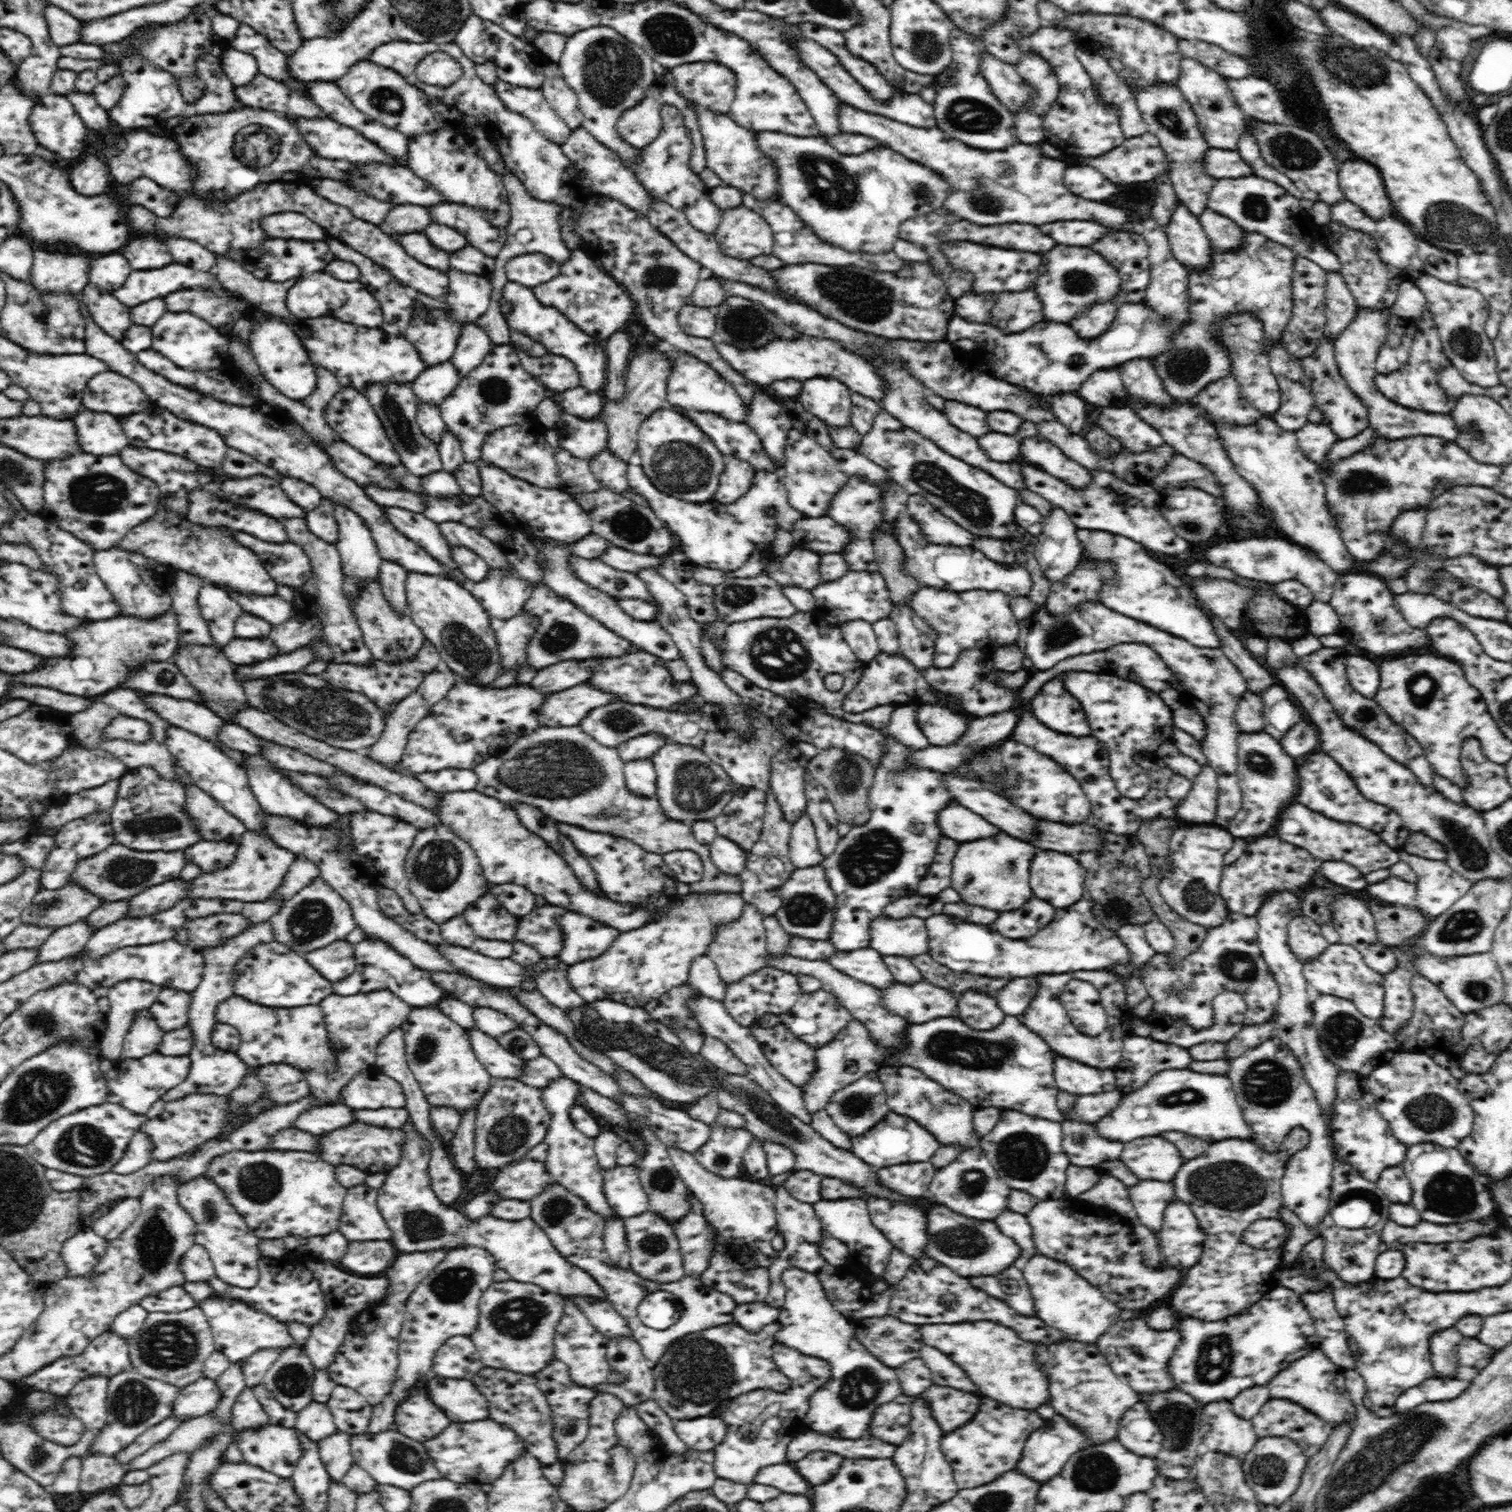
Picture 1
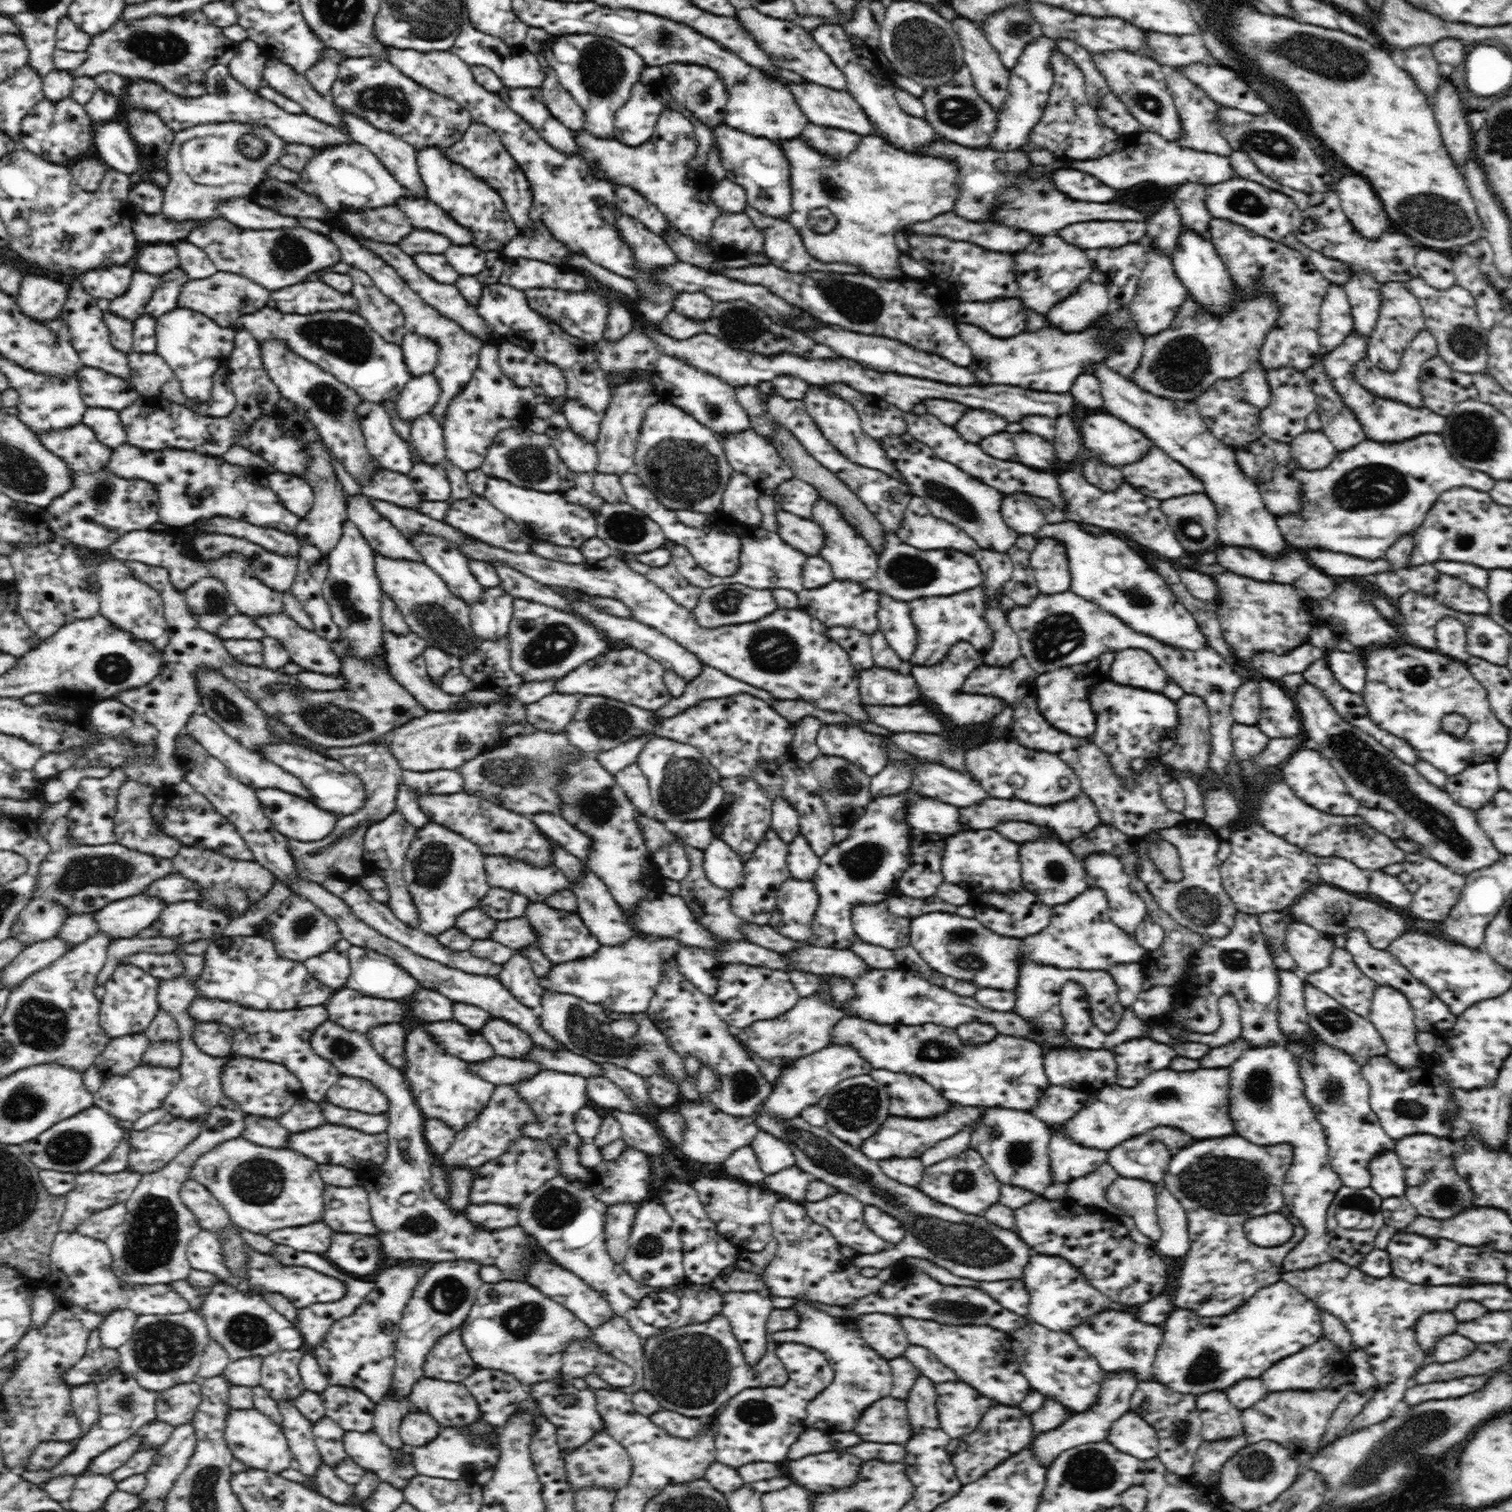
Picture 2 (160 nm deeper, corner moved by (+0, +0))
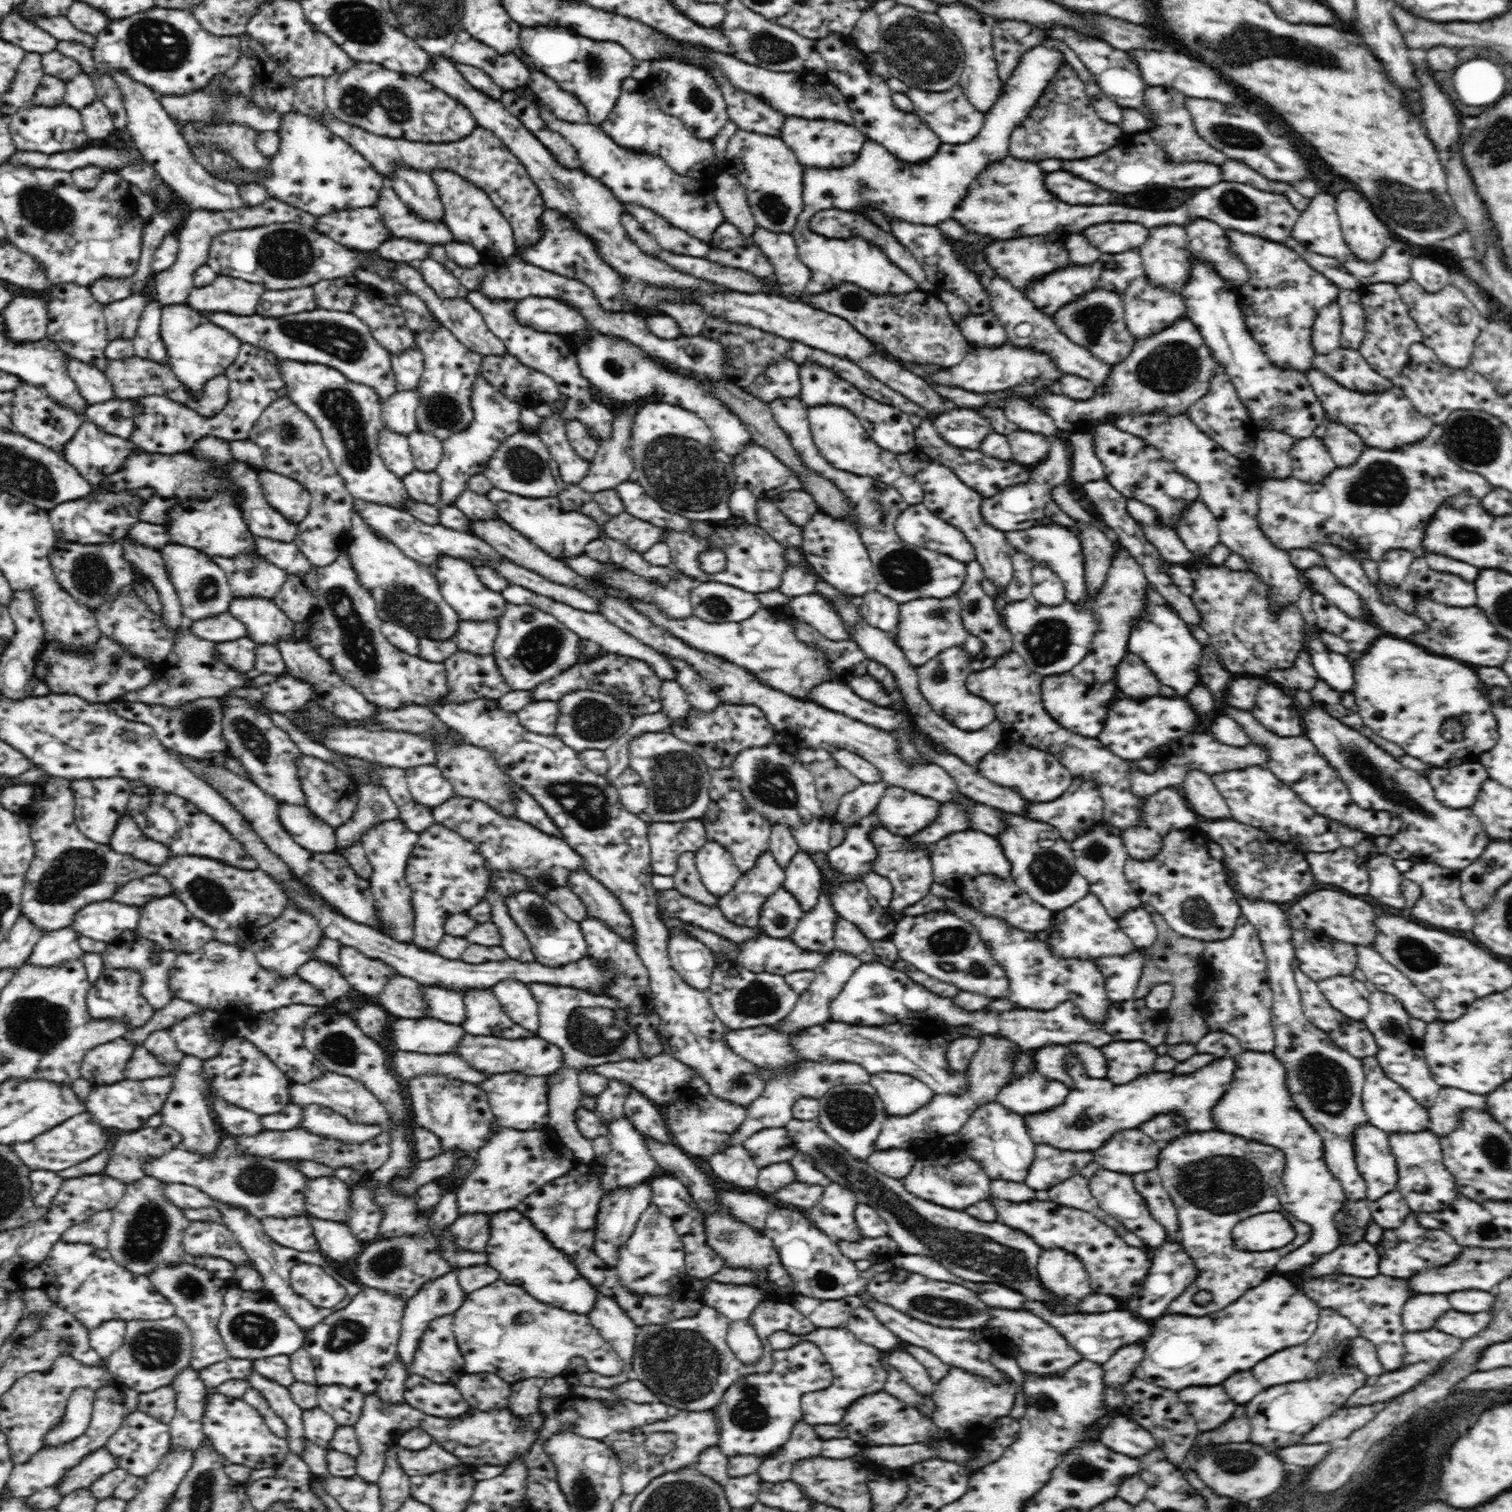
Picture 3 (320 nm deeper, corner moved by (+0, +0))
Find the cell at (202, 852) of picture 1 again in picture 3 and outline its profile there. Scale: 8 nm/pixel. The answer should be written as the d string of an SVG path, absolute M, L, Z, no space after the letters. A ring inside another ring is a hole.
M176 856L166 860L158 874L170 880L172 895L186 905L194 918L214 929L213 939L224 944L253 944L256 932L278 919L288 902L274 879L259 868L242 870L200 856Z

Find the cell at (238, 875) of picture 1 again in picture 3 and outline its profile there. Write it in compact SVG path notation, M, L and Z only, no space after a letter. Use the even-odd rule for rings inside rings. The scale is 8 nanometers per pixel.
M152 874L152 876L131 880L129 883L118 887L109 899L112 902L127 904L128 906L141 907L153 898L172 895L170 886L167 878Z

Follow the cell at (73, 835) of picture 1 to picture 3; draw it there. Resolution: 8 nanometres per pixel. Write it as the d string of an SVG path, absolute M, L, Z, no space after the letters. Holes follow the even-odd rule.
M120 777L72 781L71 788L75 795L73 813L78 830L94 842L109 844L116 828L116 820L120 814L127 814L128 799L134 787L133 782Z

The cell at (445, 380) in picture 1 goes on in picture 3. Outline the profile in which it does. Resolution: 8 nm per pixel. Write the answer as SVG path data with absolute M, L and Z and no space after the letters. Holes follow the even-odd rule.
M417 388L396 391L392 396L381 402L382 418L385 428L398 434L408 435L416 431L415 410L419 401Z

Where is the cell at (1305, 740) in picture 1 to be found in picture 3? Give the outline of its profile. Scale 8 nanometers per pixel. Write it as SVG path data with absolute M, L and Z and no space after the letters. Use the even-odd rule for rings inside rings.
M1204 730L1202 734L1190 734L1170 740L1168 745L1158 747L1156 753L1150 753L1140 760L1129 761L1130 791L1138 798L1147 798L1160 790L1184 783L1190 770L1201 770L1213 775L1254 765L1266 767L1268 757L1269 752L1265 746L1248 743L1243 747L1233 747L1222 744L1212 734L1208 736L1208 732Z

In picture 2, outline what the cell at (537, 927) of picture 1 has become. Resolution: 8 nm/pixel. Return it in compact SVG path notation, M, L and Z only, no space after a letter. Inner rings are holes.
M525 917L502 920L498 921L489 939L504 944L508 948L513 948L514 951L524 947L539 948L535 931Z

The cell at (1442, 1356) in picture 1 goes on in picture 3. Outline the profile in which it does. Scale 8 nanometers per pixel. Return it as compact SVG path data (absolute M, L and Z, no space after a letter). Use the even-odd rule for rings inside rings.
M1420 1294L1411 1296L1402 1305L1401 1321L1406 1331L1420 1332L1434 1329L1435 1320L1452 1309L1444 1294Z

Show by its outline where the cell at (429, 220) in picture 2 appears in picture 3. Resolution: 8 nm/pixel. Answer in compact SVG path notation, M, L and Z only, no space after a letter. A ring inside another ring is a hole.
M389 185L380 192L374 207L392 238L408 238L430 246L454 242L454 235L444 222L432 223L412 213Z

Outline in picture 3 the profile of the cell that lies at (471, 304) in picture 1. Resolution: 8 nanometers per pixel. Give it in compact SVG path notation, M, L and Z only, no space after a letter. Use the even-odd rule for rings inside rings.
M408 348L391 356L392 370L395 376L395 389L398 392L417 388L422 376L424 355L418 348Z

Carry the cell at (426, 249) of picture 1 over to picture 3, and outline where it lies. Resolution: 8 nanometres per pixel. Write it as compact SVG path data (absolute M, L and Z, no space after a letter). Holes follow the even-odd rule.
M431 258L421 260L419 269L423 274L426 284L432 288L435 294L442 299L466 299L469 294L463 284L460 284L452 272L446 270L442 264L438 264Z

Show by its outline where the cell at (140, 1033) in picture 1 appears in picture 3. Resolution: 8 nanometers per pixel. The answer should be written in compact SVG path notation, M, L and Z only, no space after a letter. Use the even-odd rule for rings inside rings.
M124 1037L91 1048L82 1059L80 1076L101 1088L124 1080L126 1063L135 1048L136 1044L130 1044Z

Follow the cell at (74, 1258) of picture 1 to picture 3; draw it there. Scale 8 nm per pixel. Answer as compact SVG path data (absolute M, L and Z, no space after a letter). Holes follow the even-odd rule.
M57 1241L48 1257L40 1266L45 1273L41 1288L47 1291L48 1297L55 1305L63 1308L88 1329L100 1326L109 1320L162 1320L175 1315L174 1305L154 1288L146 1275L134 1275L126 1268L119 1266L112 1259L108 1249L97 1249L95 1246L80 1243Z

